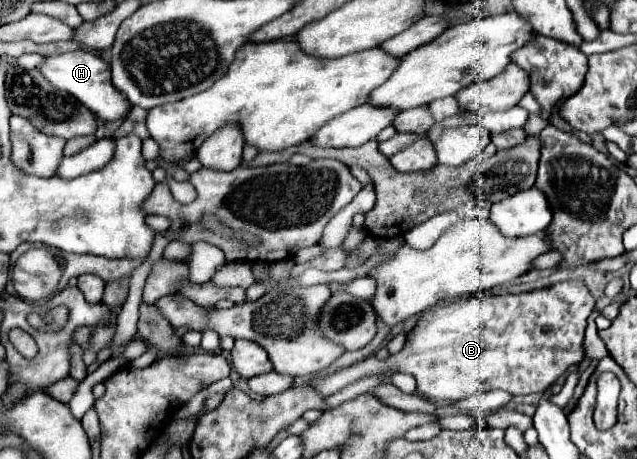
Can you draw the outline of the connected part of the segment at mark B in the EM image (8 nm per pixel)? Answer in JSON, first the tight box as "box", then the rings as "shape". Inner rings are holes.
{"box":[311,282,595,402],"shape":[[[561,282],[561,284],[555,284],[553,288],[535,290],[535,292],[517,294],[517,296],[459,298],[449,304],[441,304],[431,310],[425,310],[419,316],[419,322],[415,324],[415,328],[407,334],[405,348],[399,354],[389,356],[387,360],[377,360],[375,356],[365,358],[353,366],[347,366],[335,374],[329,374],[317,380],[311,386],[319,390],[321,396],[331,396],[339,392],[343,386],[363,376],[381,374],[389,368],[397,368],[405,374],[415,376],[417,392],[421,396],[435,398],[435,400],[459,402],[459,400],[465,400],[489,390],[507,390],[511,394],[543,392],[569,366],[579,364],[585,358],[583,338],[585,338],[587,318],[591,316],[593,306],[595,306],[595,300],[583,282]]]}

